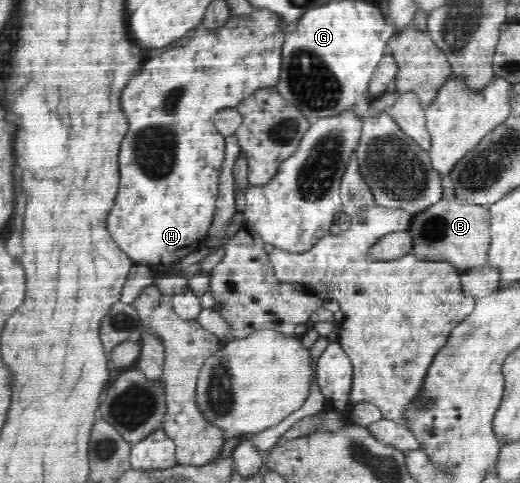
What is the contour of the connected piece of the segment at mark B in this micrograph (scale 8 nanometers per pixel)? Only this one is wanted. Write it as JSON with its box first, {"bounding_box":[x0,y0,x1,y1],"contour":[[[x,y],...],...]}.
{"bounding_box":[410,199,491,270],"contour":[[[441,199],[437,204],[412,215],[410,235],[413,239],[411,254],[421,259],[447,260],[461,270],[486,264],[491,242],[490,209],[488,206]]]}

